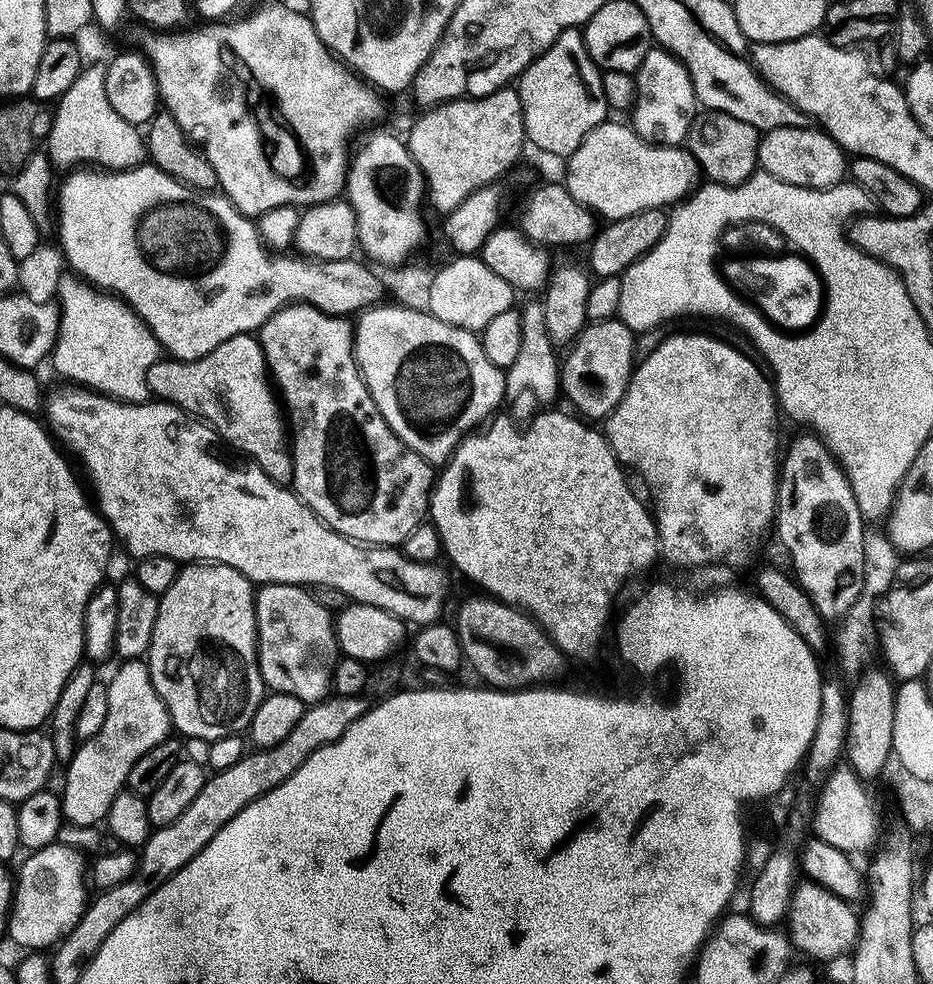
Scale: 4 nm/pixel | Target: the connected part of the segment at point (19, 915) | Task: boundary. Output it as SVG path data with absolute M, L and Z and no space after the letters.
M52 842L44 847L29 855L33 856L21 866L20 876L18 872L14 880L7 935L12 936L18 947L28 948L24 950L55 949L77 928L90 900L86 896L88 860L86 862L85 853L59 842Z

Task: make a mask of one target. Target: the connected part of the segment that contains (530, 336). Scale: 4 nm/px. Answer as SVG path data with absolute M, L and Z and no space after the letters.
M541 301L528 303L520 310L522 316L522 346L520 346L520 354L516 358L513 366L507 369L505 375L505 399L509 402L513 415L520 420L526 420L535 417L543 408L553 407L557 398L561 397L562 389L560 387L560 358L557 358L556 351L558 351L555 340L550 338L549 326L546 324L545 308Z

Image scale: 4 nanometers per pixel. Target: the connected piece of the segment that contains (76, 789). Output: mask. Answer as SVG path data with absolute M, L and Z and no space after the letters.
M129 660L119 665L116 677L107 681L110 710L106 723L94 738L83 741L71 764L67 765L68 777L62 791L62 816L69 825L78 828L96 828L107 821L110 806L125 791L130 770L150 750L162 746L173 735L172 719L154 690L152 672L144 660Z

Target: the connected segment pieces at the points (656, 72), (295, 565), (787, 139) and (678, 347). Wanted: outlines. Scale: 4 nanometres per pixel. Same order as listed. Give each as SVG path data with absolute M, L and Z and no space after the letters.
M653 47L640 68L636 81L636 102L631 109L630 124L646 143L660 148L678 148L687 141L698 116L694 86L686 66L671 52Z
M63 386L56 393L49 395L46 400L47 423L53 437L65 449L72 448L72 452L84 463L86 471L92 475L92 484L96 487L96 496L100 499L98 511L108 521L115 539L120 540L128 547L128 552L136 556L137 561L145 560L151 556L161 556L175 560L181 566L194 564L221 564L238 570L245 578L252 581L253 585L263 586L266 584L295 584L297 586L332 586L349 596L352 602L365 604L366 606L378 606L378 610L386 610L392 616L417 626L435 625L440 615L444 612L444 599L448 596L448 580L444 572L436 564L419 564L409 560L403 551L396 546L365 546L357 544L355 540L348 540L345 536L339 536L332 528L327 528L312 511L306 507L295 491L285 490L281 485L274 483L261 468L248 466L244 468L231 468L224 460L208 453L206 445L200 441L200 436L194 429L188 428L190 416L183 408L175 404L163 402L145 402L143 404L126 404L112 399L110 396L102 396L99 392L79 386Z
M815 127L783 128L767 133L758 144L758 164L774 178L799 188L821 192L845 183L850 172L850 160L844 149L835 144L823 130Z
M688 332L685 336L672 336L669 340L662 341L645 360L643 357L639 361L622 402L606 421L608 444L614 450L614 454L621 464L629 469L636 468L637 474L648 483L648 488L652 491L651 503L654 505L656 525L660 531L660 551L663 559L668 559L680 568L704 568L707 564L720 564L723 560L728 564L746 563L751 558L756 543L767 534L768 527L771 529L777 519L782 446L780 450L780 436L776 431L780 428L780 420L782 421L782 409L776 398L773 381L766 375L765 369L761 368L750 357L743 356L734 345L727 344L724 340L715 340L712 336L699 336L696 332Z

